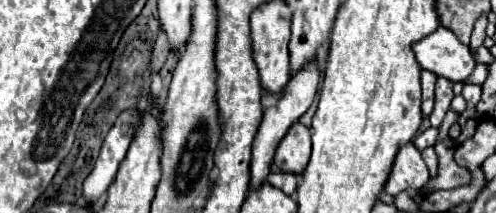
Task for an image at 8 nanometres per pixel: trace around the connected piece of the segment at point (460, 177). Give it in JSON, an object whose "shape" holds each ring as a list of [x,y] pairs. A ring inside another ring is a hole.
{"shape":[[[452,139],[438,141],[436,143],[436,155],[438,155],[438,175],[426,183],[426,189],[420,189],[420,195],[434,193],[440,189],[454,189],[460,185],[466,185],[470,181],[470,173],[462,167],[458,167],[452,159]]]}

